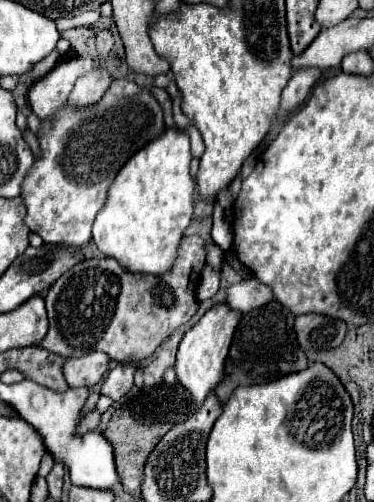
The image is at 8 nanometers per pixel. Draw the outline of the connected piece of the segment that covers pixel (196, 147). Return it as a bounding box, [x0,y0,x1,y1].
[185,126,203,158]

